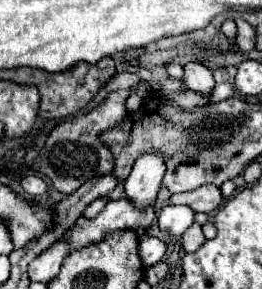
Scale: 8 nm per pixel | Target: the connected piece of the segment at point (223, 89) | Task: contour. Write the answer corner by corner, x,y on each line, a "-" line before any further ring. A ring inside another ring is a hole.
229,83
216,84
212,95
210,96
210,103
215,104
232,97
234,89

